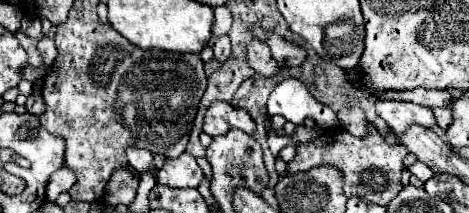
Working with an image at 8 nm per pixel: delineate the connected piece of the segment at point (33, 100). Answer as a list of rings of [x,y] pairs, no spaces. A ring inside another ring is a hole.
[[[37,93],[37,95],[31,95],[27,97],[27,103],[25,103],[27,111],[33,113],[33,115],[41,115],[45,111],[45,103],[43,103],[43,97]]]

